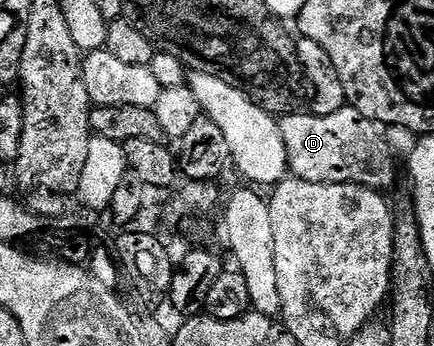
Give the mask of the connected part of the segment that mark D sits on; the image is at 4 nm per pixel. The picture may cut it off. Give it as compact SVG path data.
M347 105L329 115L300 114L293 113L279 120L288 170L295 178L315 183L353 183L373 189L391 185L396 177L395 160L381 124L370 117L362 117L362 113Z

